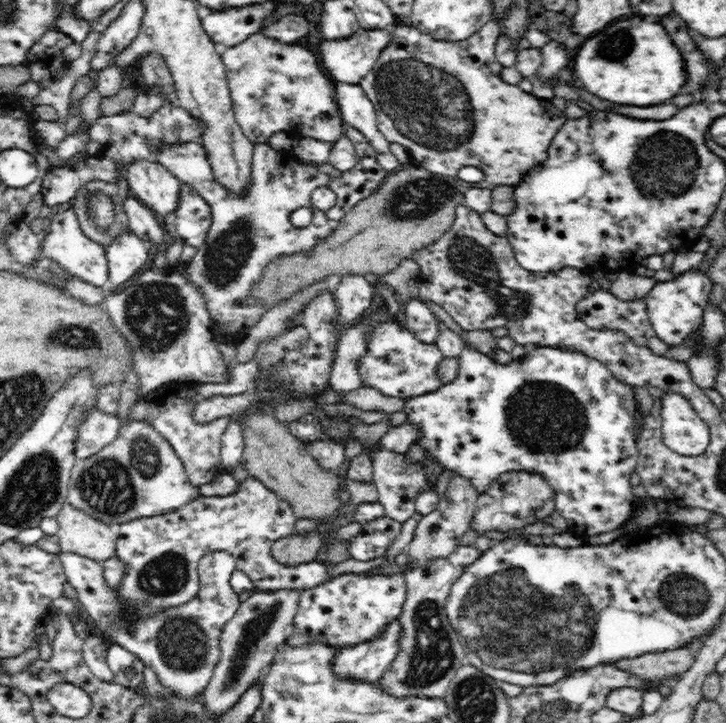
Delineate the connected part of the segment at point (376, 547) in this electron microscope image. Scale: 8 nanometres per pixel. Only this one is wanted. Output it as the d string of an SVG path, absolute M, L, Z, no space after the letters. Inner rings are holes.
M386 516L364 523L359 533L349 542L349 558L358 562L368 562L381 557L399 534L400 525L400 522Z

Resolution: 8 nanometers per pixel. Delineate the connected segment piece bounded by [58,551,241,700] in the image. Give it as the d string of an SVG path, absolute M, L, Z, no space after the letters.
M216 551L202 556L197 573L198 592L183 605L164 609L141 619L127 620L122 615L122 598L117 589L106 585L103 562L96 562L71 552L58 553L66 578L76 589L78 602L92 617L101 632L110 638L111 644L123 646L152 669L158 681L168 693L178 699L202 700L209 686L215 667L220 663L222 632L234 613L240 608L238 593L232 589L230 578L236 570L235 558L226 551Z

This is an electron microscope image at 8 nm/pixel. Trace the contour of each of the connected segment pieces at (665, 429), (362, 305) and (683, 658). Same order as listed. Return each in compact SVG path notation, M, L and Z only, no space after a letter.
M669 391L662 398L661 441L674 453L699 456L709 443L708 425L683 395Z
M348 274L339 278L334 297L341 311L341 324L348 326L364 315L378 299L375 290L362 275Z
M688 648L665 650L664 653L638 655L614 662L614 667L636 674L645 682L682 676L694 664L695 652Z

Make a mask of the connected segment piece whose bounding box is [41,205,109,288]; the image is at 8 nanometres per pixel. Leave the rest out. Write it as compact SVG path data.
M64 205L56 214L50 216L52 224L52 232L46 236L44 248L41 250L44 258L52 258L58 264L62 264L62 268L66 268L68 272L72 272L74 276L84 280L97 287L107 288L109 286L108 276L108 258L106 247L98 242L92 241L84 230L78 219L78 214L74 207Z

